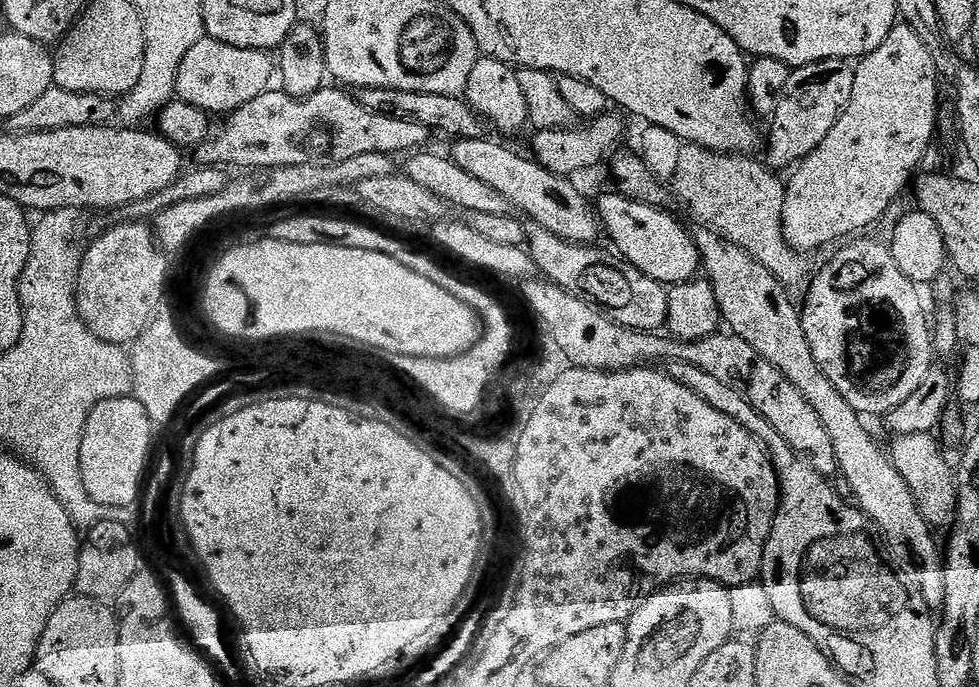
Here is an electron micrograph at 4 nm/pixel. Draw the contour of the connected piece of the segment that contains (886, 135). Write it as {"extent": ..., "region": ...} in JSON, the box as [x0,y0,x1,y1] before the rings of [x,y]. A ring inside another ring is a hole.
{"extent":[782,23,942,254],"region":[[[896,23],[882,46],[863,57],[855,65],[855,70],[854,94],[850,94],[850,102],[838,118],[834,130],[822,138],[822,146],[818,146],[818,150],[800,161],[791,173],[793,176],[786,180],[782,230],[786,242],[801,254],[816,252],[827,244],[835,245],[845,238],[855,237],[863,233],[860,232],[863,228],[882,219],[887,214],[888,207],[899,198],[900,191],[907,184],[909,187],[913,183],[914,173],[924,163],[926,150],[933,147],[932,135],[935,137],[938,132],[938,105],[941,103],[942,84],[929,51],[926,46],[922,46],[922,38],[918,38],[918,34],[914,34],[908,24]]]}

